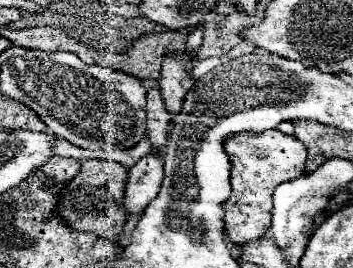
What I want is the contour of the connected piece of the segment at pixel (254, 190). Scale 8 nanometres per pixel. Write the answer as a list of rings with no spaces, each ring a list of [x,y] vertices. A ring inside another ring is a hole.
[[[277,128],[265,130],[261,134],[255,132],[239,132],[233,134],[229,140],[225,140],[225,152],[231,160],[231,196],[227,202],[223,202],[223,212],[225,212],[225,232],[231,238],[231,242],[235,246],[241,246],[245,242],[257,240],[261,236],[267,234],[269,226],[271,226],[271,216],[273,216],[273,190],[275,186],[279,186],[281,182],[293,180],[297,178],[303,170],[305,170],[305,160],[307,160],[307,150],[305,146],[289,134],[279,132]]]

